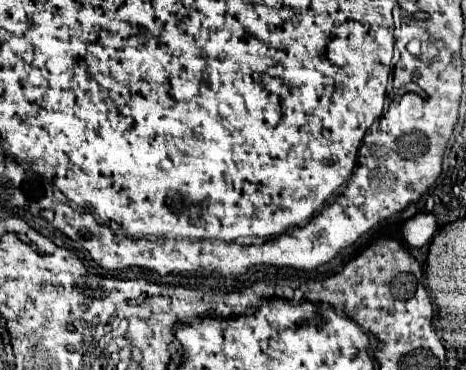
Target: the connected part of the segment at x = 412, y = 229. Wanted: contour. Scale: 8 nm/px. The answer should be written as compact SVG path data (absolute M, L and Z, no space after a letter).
M419 213L403 225L403 239L411 247L423 247L437 231L437 219L431 213Z

